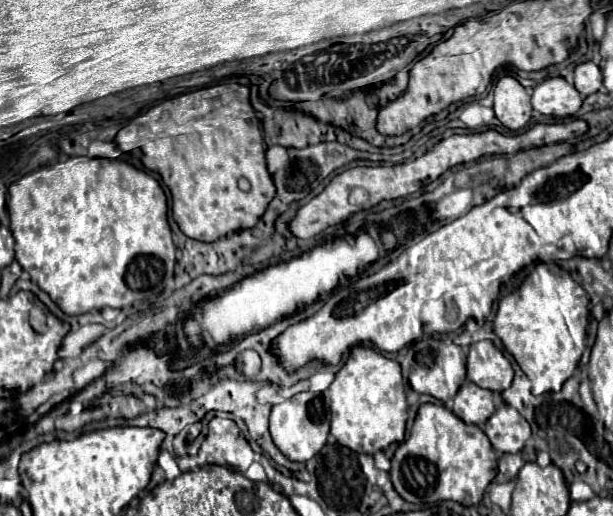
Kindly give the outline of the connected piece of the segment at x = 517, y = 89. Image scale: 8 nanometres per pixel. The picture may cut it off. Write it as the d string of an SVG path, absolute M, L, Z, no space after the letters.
M502 77L494 85L494 113L498 121L512 131L522 129L530 121L530 95L514 77Z

